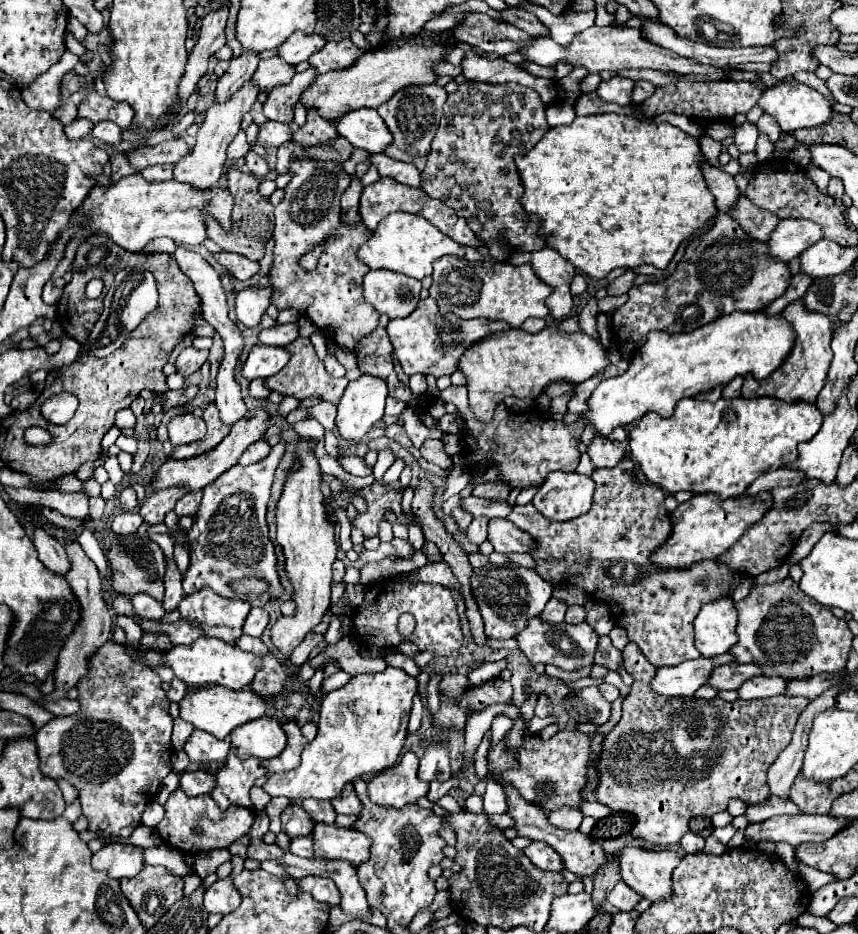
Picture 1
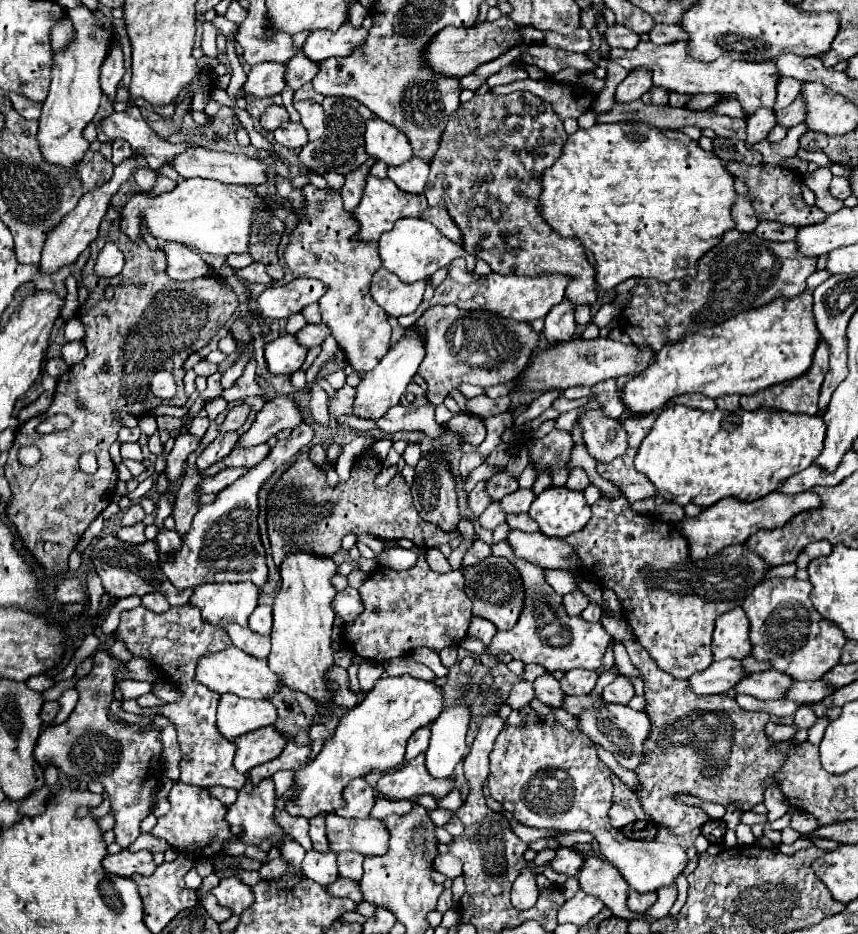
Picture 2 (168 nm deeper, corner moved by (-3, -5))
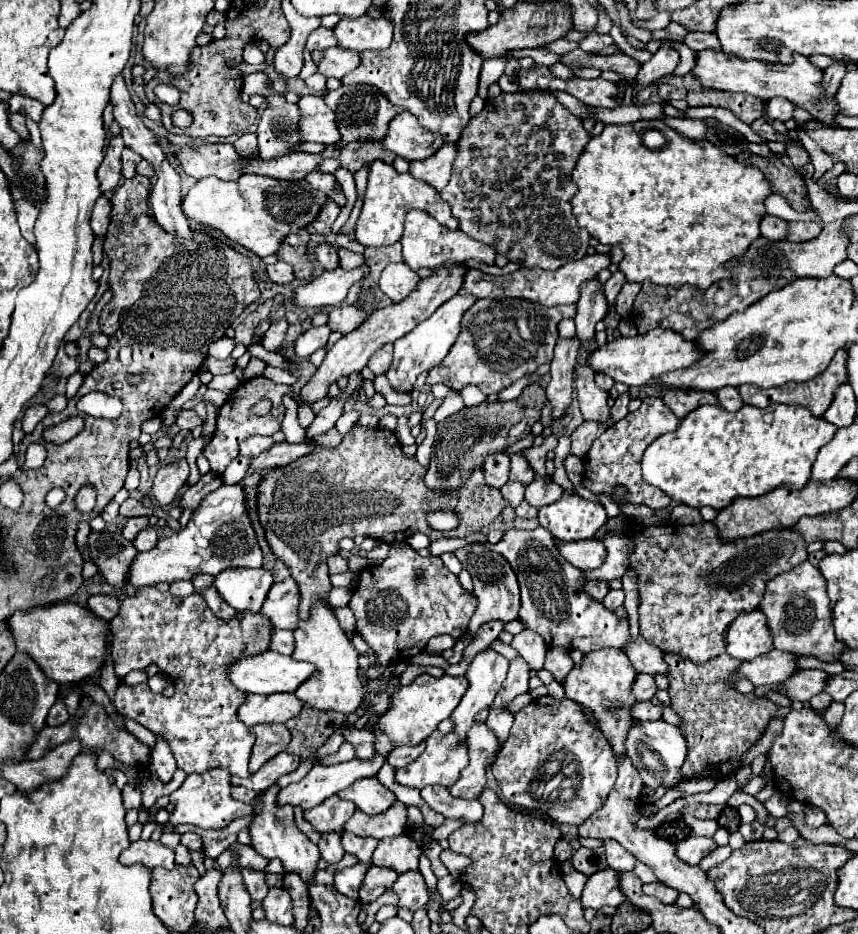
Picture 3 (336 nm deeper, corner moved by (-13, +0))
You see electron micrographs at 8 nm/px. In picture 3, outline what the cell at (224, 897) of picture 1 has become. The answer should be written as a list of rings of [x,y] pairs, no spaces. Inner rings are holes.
[[[242,869],[242,879],[244,879],[244,887],[250,893],[252,901],[262,901],[268,893],[268,885],[264,879],[262,871],[254,871],[254,869]]]

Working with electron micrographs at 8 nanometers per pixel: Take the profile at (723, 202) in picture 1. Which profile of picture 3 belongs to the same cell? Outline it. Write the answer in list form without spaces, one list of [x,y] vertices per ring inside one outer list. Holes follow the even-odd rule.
[[[762,215],[762,221],[760,221],[760,231],[764,237],[772,239],[772,241],[780,241],[786,237],[786,221],[782,221],[780,217],[774,217],[774,215]]]

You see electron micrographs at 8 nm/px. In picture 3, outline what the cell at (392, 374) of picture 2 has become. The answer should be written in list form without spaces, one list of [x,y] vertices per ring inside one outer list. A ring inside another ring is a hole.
[[[454,295],[450,301],[446,301],[442,307],[438,307],[426,321],[422,321],[420,325],[416,325],[414,331],[410,331],[404,337],[400,337],[398,341],[394,341],[394,359],[392,359],[390,369],[384,373],[394,391],[398,391],[398,393],[410,393],[412,387],[414,387],[414,383],[416,383],[416,377],[422,371],[438,365],[446,357],[446,353],[450,351],[450,347],[454,345],[454,341],[456,341],[456,337],[460,333],[462,313],[474,301],[476,301],[476,297]]]

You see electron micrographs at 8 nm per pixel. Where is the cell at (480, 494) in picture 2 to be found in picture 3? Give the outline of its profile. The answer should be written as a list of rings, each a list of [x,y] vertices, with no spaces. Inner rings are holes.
[[[496,453],[496,455],[490,455],[484,465],[484,477],[486,477],[486,483],[492,485],[494,489],[500,489],[506,481],[508,481],[508,469],[510,469],[510,459],[508,455],[504,453]]]

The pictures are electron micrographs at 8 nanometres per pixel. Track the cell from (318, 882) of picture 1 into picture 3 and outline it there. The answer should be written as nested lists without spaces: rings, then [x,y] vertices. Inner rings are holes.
[[[372,865],[366,871],[366,877],[362,881],[360,901],[374,901],[374,899],[378,899],[384,891],[388,891],[392,887],[392,883],[396,879],[398,879],[398,875],[392,869],[384,869],[384,867]]]

